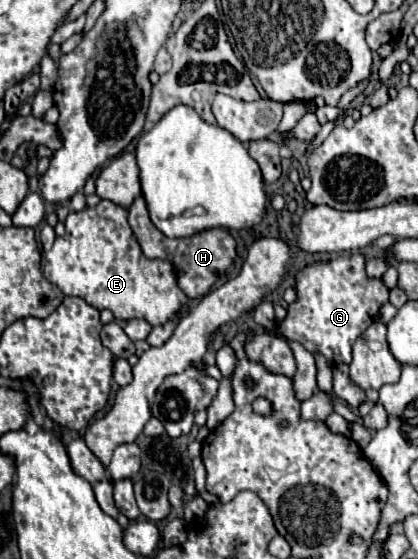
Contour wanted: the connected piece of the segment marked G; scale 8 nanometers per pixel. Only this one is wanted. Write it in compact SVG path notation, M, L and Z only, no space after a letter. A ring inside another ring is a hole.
M347 254L303 266L295 274L297 300L289 304L279 334L287 340L299 340L313 354L321 352L329 364L349 364L353 342L377 320L381 306L389 302L389 288L381 278L369 278L365 264L365 254Z

